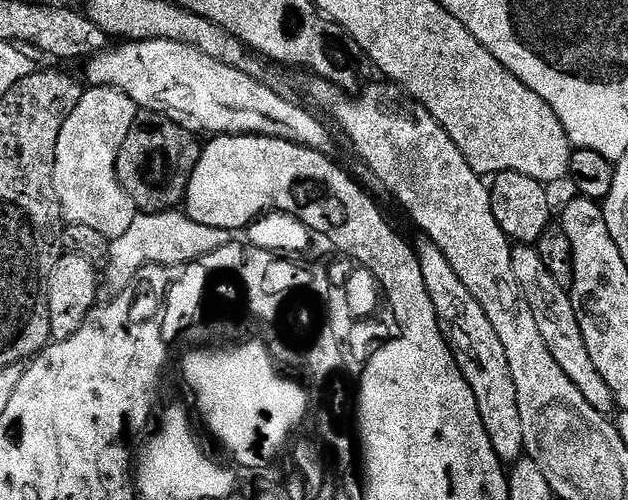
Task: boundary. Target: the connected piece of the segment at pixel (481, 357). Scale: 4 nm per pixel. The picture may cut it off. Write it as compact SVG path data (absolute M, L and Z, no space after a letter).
M423 238L415 248L415 257L419 260L421 274L425 277L425 290L433 301L433 310L437 310L439 325L443 337L451 345L457 366L477 398L477 410L481 410L481 422L485 422L485 434L493 442L504 465L511 466L524 455L525 429L521 426L521 410L517 410L517 386L513 386L513 374L509 370L509 358L505 358L505 346L493 330L493 322L481 310L481 302L473 298L469 286L457 278L457 270L449 266L449 258L433 241Z

